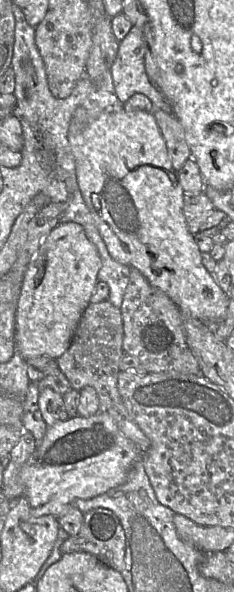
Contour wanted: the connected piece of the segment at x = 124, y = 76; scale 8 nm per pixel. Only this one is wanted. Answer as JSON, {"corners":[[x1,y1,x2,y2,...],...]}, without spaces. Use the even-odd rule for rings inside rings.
{"corners":[[132,25,126,37,119,42,118,53,111,73,115,93,124,104,135,93,147,96,153,110,173,114,173,109,163,94,150,82,145,69,146,43,142,28]]}

